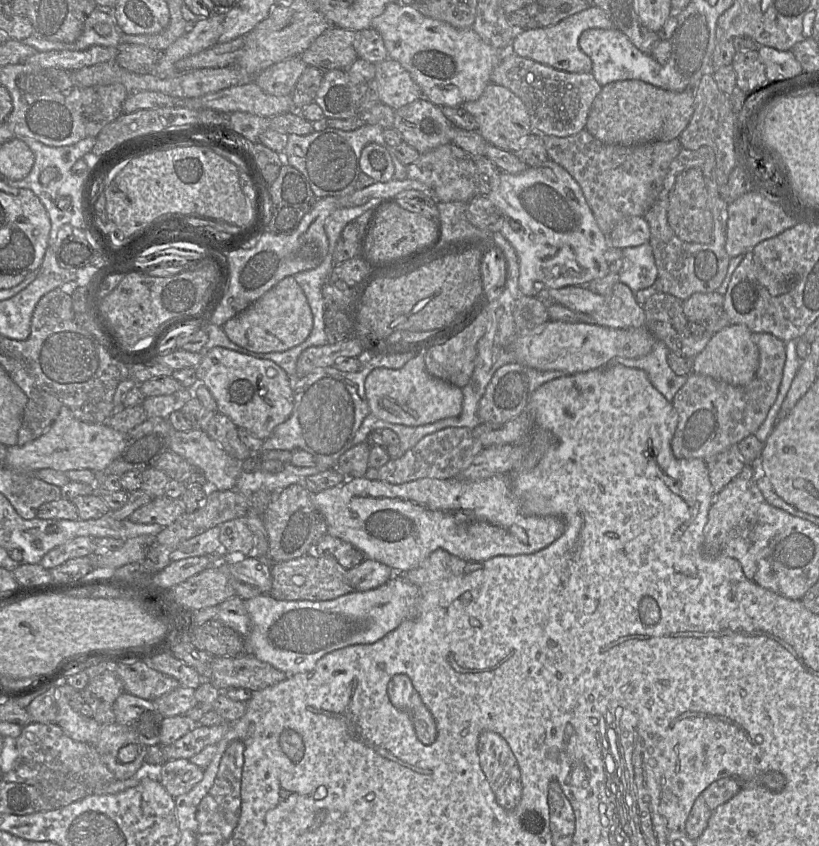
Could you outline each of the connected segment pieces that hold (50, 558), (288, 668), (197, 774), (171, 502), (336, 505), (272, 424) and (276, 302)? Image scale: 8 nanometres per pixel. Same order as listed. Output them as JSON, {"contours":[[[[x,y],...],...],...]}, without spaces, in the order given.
{"contours":[[[[81,536],[69,540],[45,554],[40,564],[45,569],[51,570],[69,559],[92,556],[96,548],[96,539],[91,536]]],[[[394,574],[385,584],[367,591],[352,591],[332,600],[310,601],[310,600],[276,600],[270,594],[261,594],[246,600],[246,608],[251,619],[251,631],[245,637],[246,653],[252,654],[260,661],[266,662],[273,667],[285,672],[288,676],[303,673],[314,669],[316,663],[328,653],[355,644],[373,644],[382,639],[388,633],[396,629],[403,621],[414,618],[418,613],[419,588],[403,578],[401,574]]],[[[189,759],[167,761],[157,769],[157,779],[174,798],[191,791],[204,777],[204,769]]],[[[163,495],[135,510],[128,519],[134,523],[166,527],[184,513],[185,505],[181,498],[172,499]]],[[[496,475],[478,481],[458,477],[421,478],[402,484],[368,480],[365,477],[347,478],[338,486],[314,493],[313,502],[326,520],[328,534],[352,544],[367,558],[389,566],[396,573],[419,567],[438,549],[467,561],[532,554],[555,542],[566,529],[566,523],[560,517],[524,514],[513,493],[509,475]]],[[[218,346],[210,349],[207,353],[202,355],[201,362],[195,368],[195,371],[196,376],[198,378],[198,382],[204,384],[215,399],[218,411],[229,417],[237,427],[248,430],[250,433],[262,440],[266,440],[268,437],[270,437],[275,427],[286,421],[292,413],[294,406],[293,379],[291,379],[280,366],[278,366],[276,363],[269,359],[256,358]]],[[[287,276],[244,311],[229,319],[222,328],[233,343],[247,350],[255,353],[282,352],[301,344],[307,339],[313,328],[313,314],[301,286],[293,276]]]]}

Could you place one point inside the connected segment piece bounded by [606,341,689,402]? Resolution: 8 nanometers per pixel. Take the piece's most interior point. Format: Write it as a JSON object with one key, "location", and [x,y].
{"location":[655,364]}

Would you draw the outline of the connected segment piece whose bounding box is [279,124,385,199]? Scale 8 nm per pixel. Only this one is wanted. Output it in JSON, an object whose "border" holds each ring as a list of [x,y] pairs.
{"border":[[[365,124],[353,131],[326,128],[308,135],[288,134],[287,144],[282,153],[284,163],[300,171],[308,180],[317,199],[328,196],[343,196],[356,191],[361,173],[359,158],[362,149],[369,143],[385,145],[383,128]]]}

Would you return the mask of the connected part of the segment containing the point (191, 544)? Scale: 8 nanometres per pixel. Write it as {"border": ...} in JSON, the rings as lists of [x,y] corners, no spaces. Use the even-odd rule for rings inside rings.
{"border":[[[220,527],[208,529],[204,533],[181,542],[178,547],[170,554],[171,561],[178,561],[189,557],[198,557],[214,554],[221,551],[219,539]]]}

